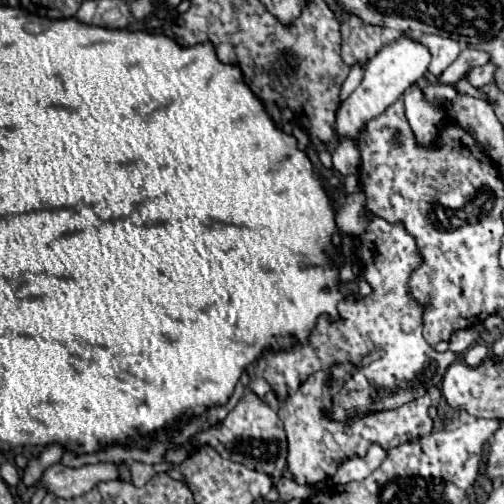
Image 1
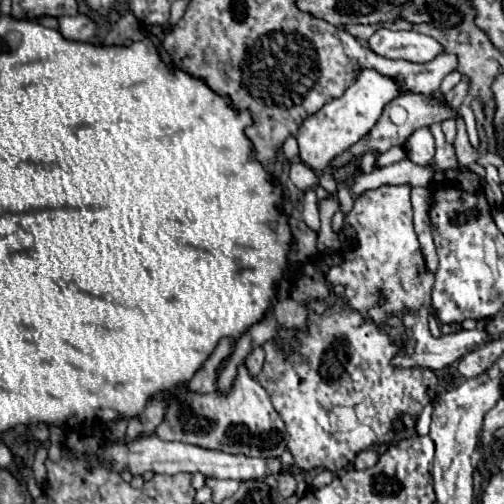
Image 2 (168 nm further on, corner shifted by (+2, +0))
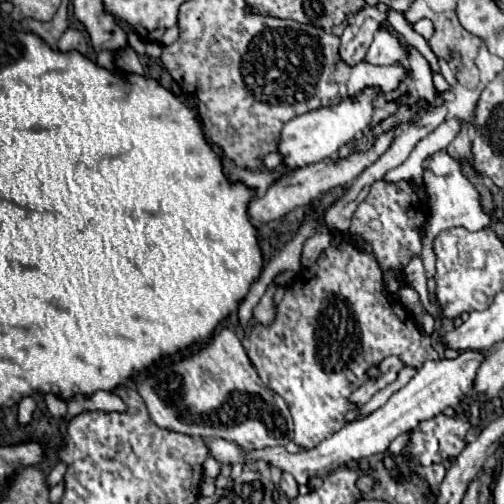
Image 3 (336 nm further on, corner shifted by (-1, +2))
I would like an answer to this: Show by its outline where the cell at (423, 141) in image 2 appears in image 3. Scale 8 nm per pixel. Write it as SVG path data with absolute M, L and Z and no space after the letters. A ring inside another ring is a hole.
M438 150L428 156L428 166L424 168L424 188L428 194L428 222L422 236L422 262L426 270L426 278L432 278L436 274L436 254L434 254L434 238L452 226L464 226L468 230L480 230L484 226L490 226L488 214L480 208L480 198L476 188L472 188L470 180L460 172L460 164L446 152Z

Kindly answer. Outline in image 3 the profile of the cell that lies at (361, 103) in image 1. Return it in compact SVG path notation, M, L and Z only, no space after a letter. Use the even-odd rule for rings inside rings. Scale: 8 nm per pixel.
M364 88L356 96L342 100L336 106L322 106L314 112L306 112L292 118L288 124L284 124L280 136L278 152L284 156L284 166L294 170L294 168L304 168L308 164L316 164L340 152L340 148L344 148L348 142L360 140L364 130L368 130L372 122L372 114L376 110L374 102L378 96L380 96L380 88Z

